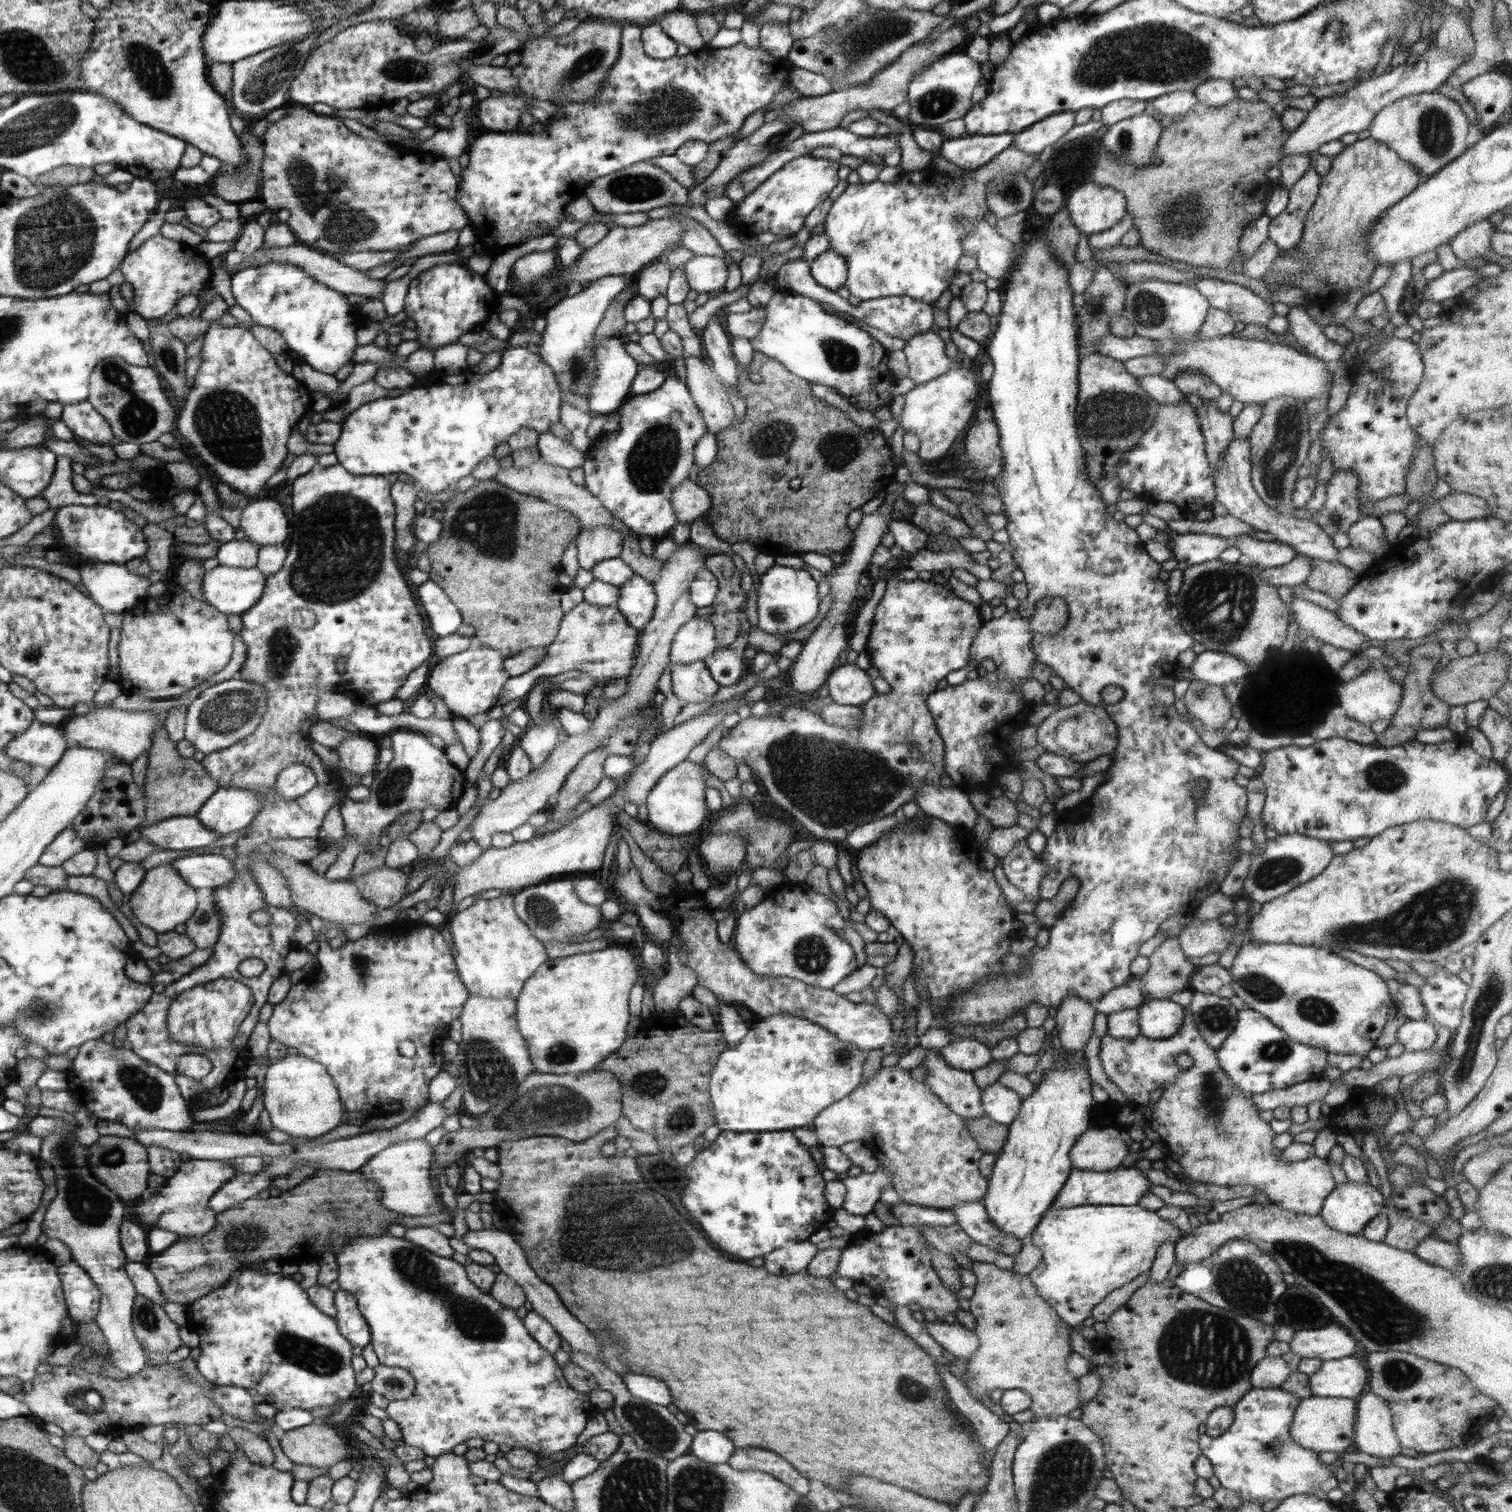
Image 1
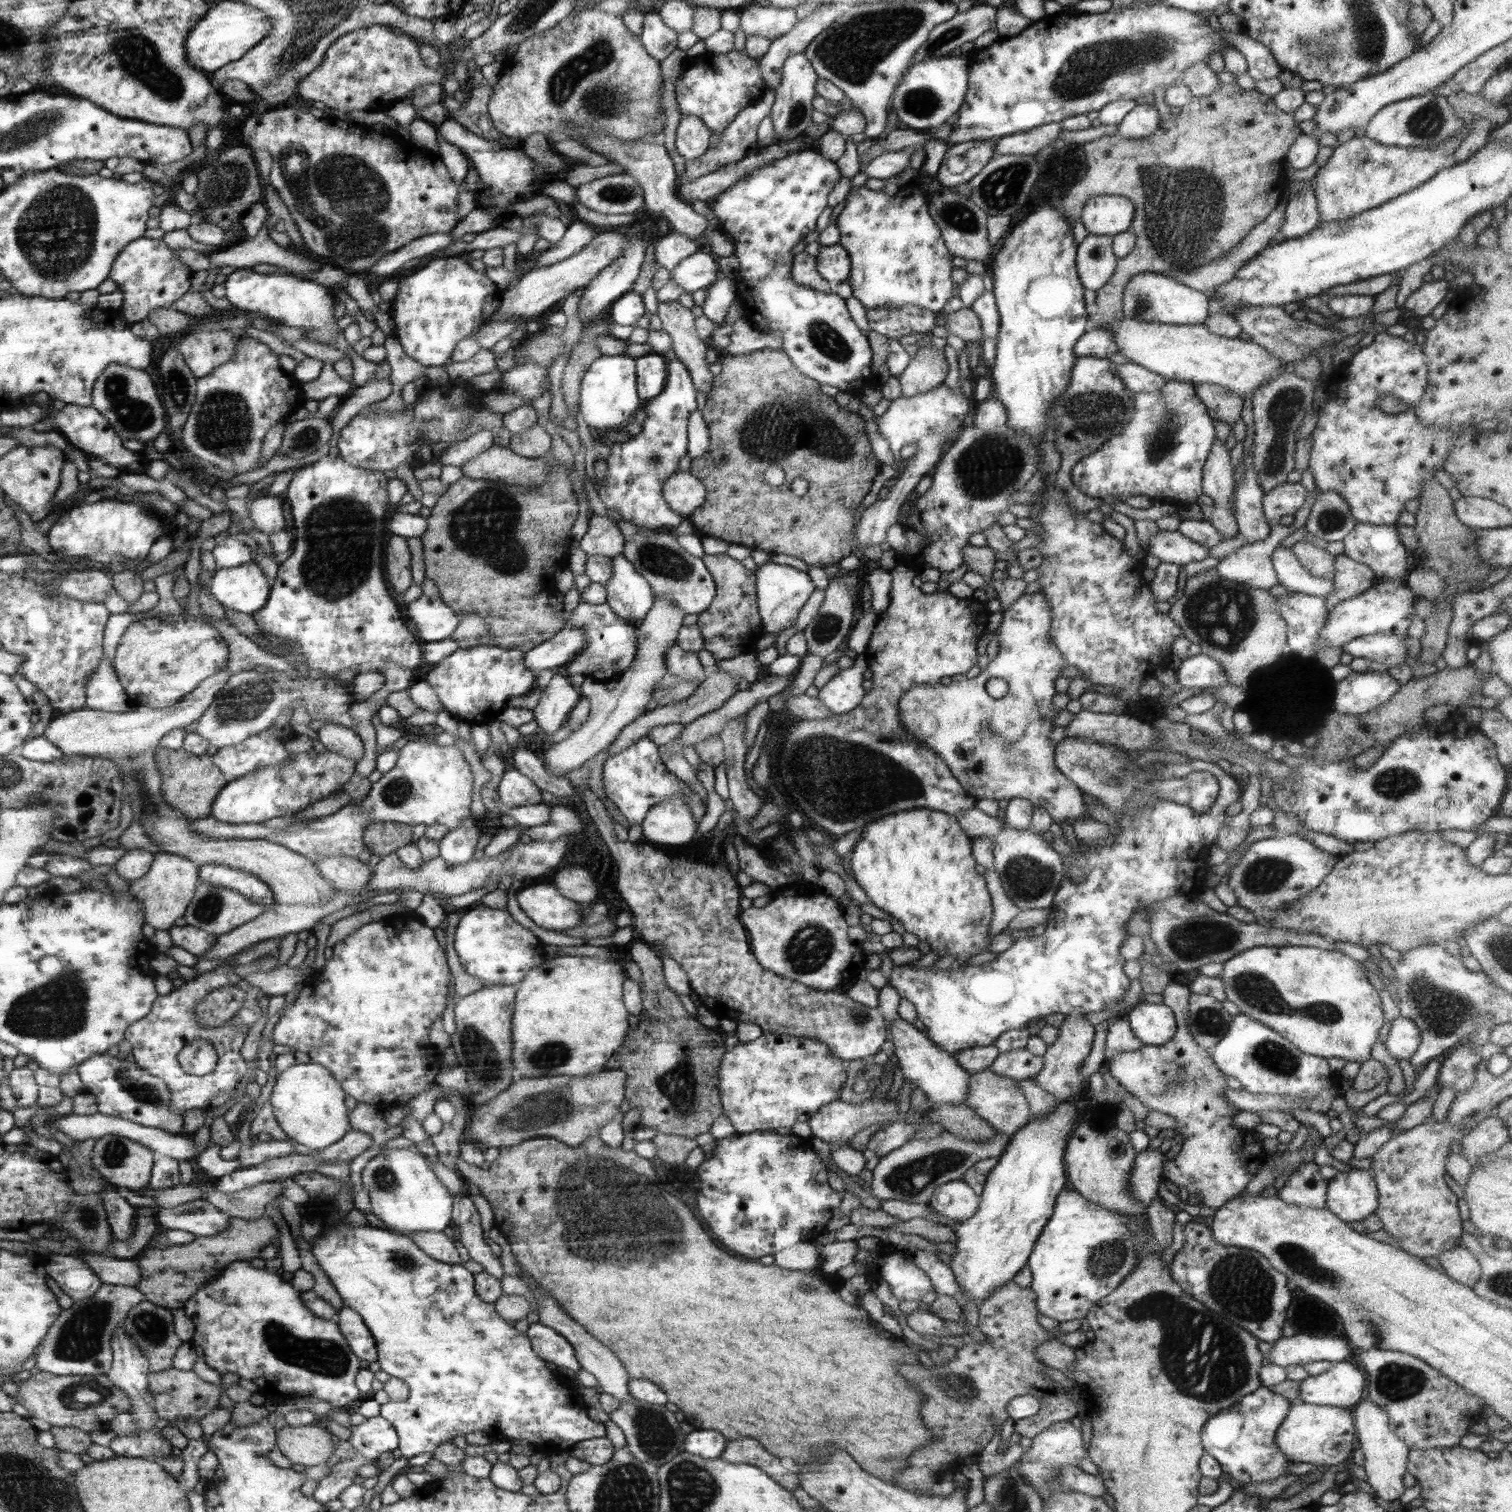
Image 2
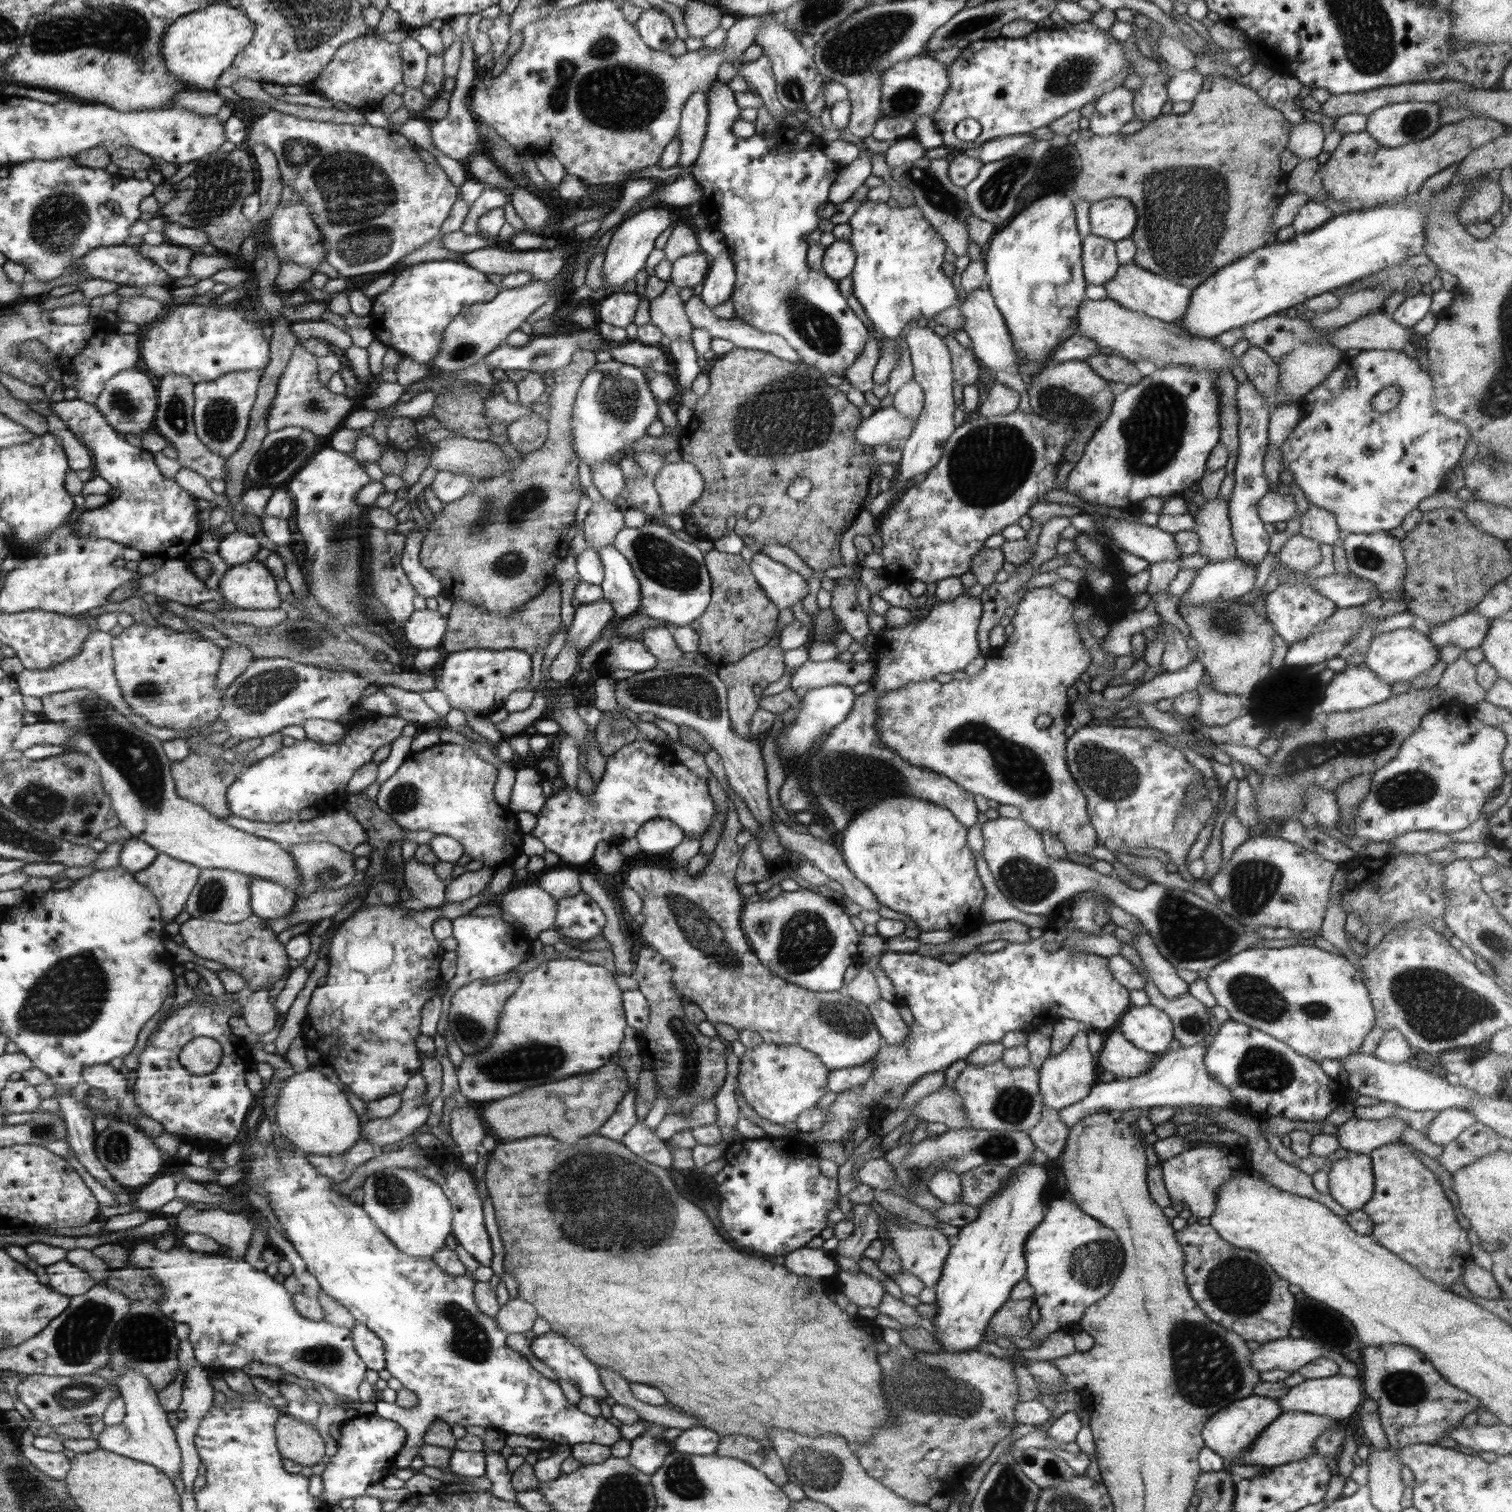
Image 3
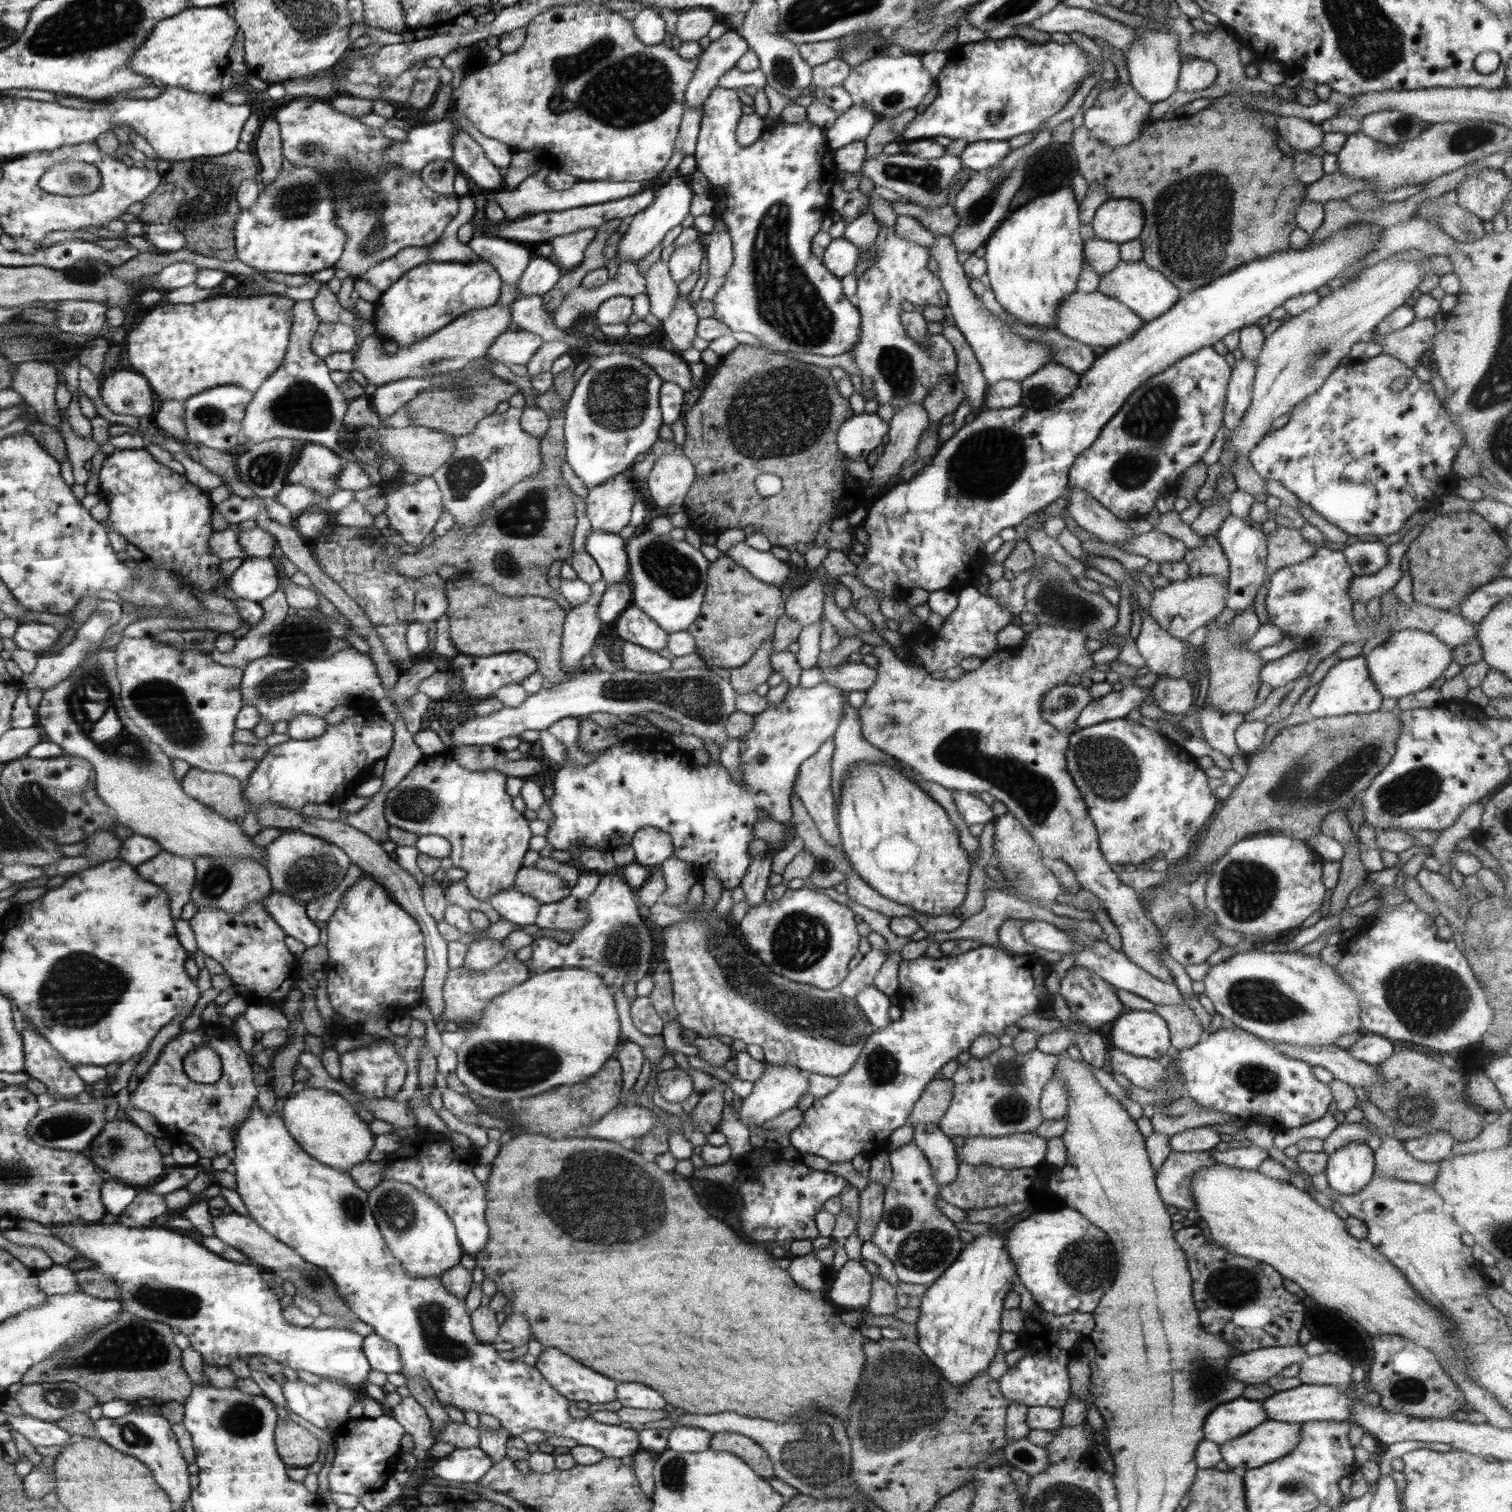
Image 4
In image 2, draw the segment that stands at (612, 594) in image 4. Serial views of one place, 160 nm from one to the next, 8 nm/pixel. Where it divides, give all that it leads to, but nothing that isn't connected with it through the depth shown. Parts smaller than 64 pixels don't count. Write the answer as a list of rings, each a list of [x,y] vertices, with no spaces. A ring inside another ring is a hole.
[[[566,626],[553,639],[540,644],[524,654],[524,663],[538,675],[543,670],[562,668],[574,658],[574,654],[586,644],[584,629]]]

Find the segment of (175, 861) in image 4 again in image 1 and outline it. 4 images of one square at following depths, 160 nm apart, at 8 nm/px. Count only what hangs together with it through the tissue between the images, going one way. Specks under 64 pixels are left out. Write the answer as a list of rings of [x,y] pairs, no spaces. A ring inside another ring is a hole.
[[[171,862],[148,869],[138,888],[128,897],[136,918],[158,934],[174,931],[178,924],[184,924],[195,914],[200,899],[197,889],[192,888],[173,868]]]

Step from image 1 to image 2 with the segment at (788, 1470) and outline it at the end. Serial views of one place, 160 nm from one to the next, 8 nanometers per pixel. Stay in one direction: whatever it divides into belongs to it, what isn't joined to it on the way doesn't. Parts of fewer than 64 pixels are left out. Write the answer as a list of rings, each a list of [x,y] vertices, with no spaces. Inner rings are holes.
[[[740,1438],[740,1440],[730,1442],[730,1448],[726,1448],[721,1459],[734,1464],[751,1464],[761,1468],[790,1492],[801,1486],[798,1473],[784,1468],[776,1456],[772,1456],[766,1448],[762,1448],[762,1444],[758,1444],[752,1438]]]

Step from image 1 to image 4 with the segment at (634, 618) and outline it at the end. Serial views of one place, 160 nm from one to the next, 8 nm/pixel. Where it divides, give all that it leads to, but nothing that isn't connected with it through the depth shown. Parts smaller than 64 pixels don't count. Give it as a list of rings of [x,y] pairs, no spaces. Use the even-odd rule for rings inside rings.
[[[592,529],[586,539],[584,551],[590,553],[601,567],[606,586],[628,579],[629,564],[625,539],[620,535]]]

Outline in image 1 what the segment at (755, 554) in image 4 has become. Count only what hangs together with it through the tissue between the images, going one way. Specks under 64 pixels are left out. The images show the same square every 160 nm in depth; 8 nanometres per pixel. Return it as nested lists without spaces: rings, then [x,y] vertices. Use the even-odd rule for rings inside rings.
[[[775,563],[760,576],[757,596],[758,628],[778,637],[788,639],[800,627],[818,618],[818,581],[806,569],[796,569]]]

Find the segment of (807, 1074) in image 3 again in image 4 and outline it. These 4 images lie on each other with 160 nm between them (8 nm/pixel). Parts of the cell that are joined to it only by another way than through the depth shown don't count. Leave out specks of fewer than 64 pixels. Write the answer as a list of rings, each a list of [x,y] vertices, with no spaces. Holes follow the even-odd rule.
[[[766,1060],[763,1061],[765,1069],[762,1076],[753,1082],[750,1095],[735,1106],[736,1118],[748,1126],[749,1124],[762,1125],[768,1120],[776,1119],[785,1111],[797,1108],[802,1096],[809,1092],[808,1071],[794,1065],[774,1065]]]

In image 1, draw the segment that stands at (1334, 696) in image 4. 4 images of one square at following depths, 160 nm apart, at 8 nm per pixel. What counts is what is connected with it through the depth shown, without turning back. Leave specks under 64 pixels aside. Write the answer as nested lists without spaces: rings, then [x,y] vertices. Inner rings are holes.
[[[1370,667],[1349,682],[1343,683],[1337,690],[1340,706],[1346,710],[1348,718],[1365,725],[1371,725],[1376,720],[1388,720],[1398,710],[1402,700],[1403,687],[1394,682],[1388,674],[1388,668]]]

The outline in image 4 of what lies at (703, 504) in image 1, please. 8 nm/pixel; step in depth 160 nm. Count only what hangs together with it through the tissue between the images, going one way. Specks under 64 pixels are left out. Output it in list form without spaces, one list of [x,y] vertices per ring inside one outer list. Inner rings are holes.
[[[680,450],[659,456],[644,484],[648,496],[668,516],[684,510],[685,499],[697,480],[693,461]]]

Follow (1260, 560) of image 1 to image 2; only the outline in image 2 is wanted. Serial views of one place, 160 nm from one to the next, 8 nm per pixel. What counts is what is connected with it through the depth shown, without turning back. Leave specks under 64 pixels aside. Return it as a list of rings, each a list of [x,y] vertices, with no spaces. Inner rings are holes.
[[[1276,547],[1272,553],[1272,564],[1279,584],[1296,594],[1326,598],[1332,592],[1333,580],[1312,576],[1290,547]]]

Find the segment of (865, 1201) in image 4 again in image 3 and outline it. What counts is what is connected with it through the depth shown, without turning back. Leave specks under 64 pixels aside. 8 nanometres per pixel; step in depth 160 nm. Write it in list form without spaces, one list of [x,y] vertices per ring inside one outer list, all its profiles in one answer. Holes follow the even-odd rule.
[[[871,1203],[854,1204],[852,1212],[855,1214],[853,1221],[857,1223],[855,1232],[849,1238],[840,1241],[836,1254],[858,1260],[872,1241],[879,1239],[878,1229],[882,1222]]]

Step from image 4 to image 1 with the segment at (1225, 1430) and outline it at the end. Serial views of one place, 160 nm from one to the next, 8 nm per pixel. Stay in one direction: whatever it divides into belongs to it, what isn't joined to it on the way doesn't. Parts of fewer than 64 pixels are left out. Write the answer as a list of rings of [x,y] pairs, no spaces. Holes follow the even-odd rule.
[[[1280,1387],[1252,1388],[1233,1407],[1235,1417],[1232,1426],[1224,1434],[1208,1437],[1205,1434],[1205,1425],[1200,1426],[1201,1454],[1212,1463],[1214,1476],[1221,1486],[1235,1492],[1242,1503],[1256,1502],[1263,1505],[1268,1500],[1282,1500],[1299,1494],[1312,1495],[1315,1490],[1327,1493],[1332,1488],[1338,1488],[1338,1480],[1331,1473],[1331,1465],[1322,1462],[1317,1452],[1304,1448],[1291,1435],[1294,1411],[1300,1401],[1298,1395]]]

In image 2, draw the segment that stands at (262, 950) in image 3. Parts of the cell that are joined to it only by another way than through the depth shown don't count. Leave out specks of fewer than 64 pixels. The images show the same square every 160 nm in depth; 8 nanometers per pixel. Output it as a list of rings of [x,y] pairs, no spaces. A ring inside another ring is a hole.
[[[188,924],[168,929],[173,946],[180,946],[197,957],[206,954],[213,947],[218,934],[210,934]]]

